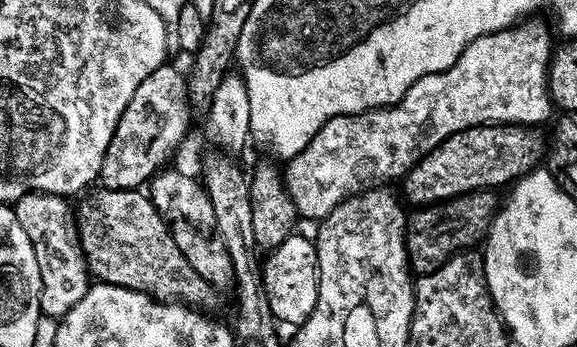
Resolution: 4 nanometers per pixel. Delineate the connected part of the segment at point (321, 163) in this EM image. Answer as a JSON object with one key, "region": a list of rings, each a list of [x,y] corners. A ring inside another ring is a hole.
{"region":[[[528,19],[511,29],[499,29],[497,33],[474,39],[458,55],[458,59],[446,71],[422,75],[406,91],[399,105],[382,109],[370,109],[366,113],[351,113],[330,119],[306,143],[298,155],[287,158],[283,166],[284,185],[301,218],[309,217],[313,223],[323,221],[334,207],[338,207],[353,193],[365,187],[403,178],[404,174],[422,160],[434,147],[438,147],[450,135],[479,125],[522,125],[540,127],[554,113],[552,96],[548,94],[548,66],[552,63],[554,40],[552,33],[540,19]]]}

